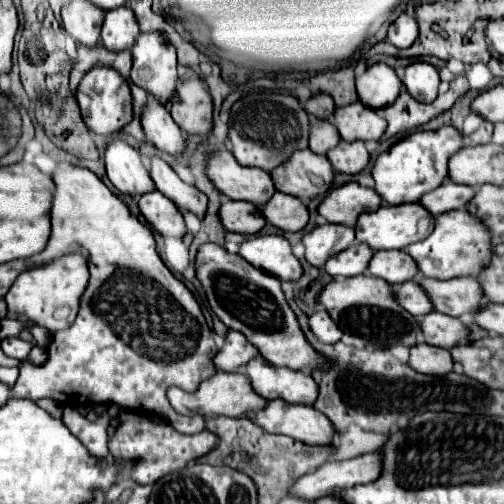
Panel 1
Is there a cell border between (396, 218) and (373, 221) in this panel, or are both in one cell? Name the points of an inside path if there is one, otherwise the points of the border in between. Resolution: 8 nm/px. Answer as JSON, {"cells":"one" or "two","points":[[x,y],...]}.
{"cells":"one","points":[[387,222]]}

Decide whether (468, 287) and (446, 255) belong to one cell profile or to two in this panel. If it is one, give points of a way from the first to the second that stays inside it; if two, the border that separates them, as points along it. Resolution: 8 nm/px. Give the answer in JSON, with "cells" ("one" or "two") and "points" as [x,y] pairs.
{"cells":"two","points":[[427,277],[442,281],[452,280],[453,278],[460,277],[478,277]]}

